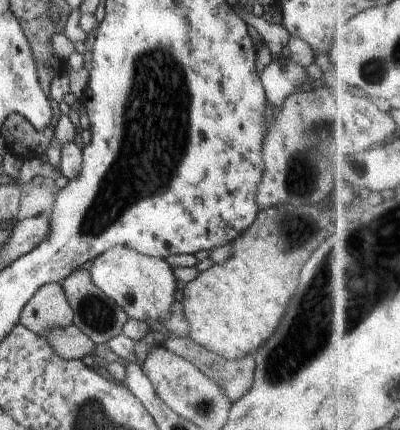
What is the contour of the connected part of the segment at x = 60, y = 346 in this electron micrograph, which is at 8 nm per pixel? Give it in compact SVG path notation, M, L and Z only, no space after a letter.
M74 324L53 327L46 339L55 354L67 360L82 360L85 356L91 356L96 347L96 344Z

